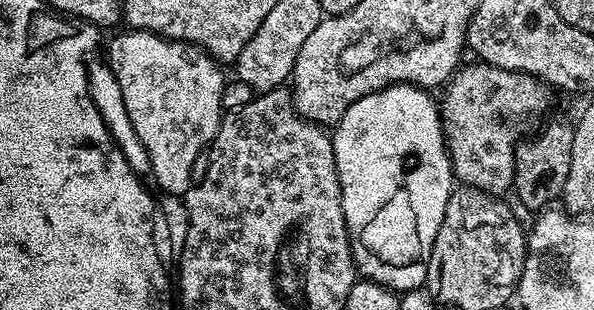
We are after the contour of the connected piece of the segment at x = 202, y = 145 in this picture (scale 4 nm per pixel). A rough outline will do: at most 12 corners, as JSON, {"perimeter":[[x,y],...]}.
{"perimeter":[[132,29],[107,62],[151,179],[184,196],[221,123],[224,70]]}

